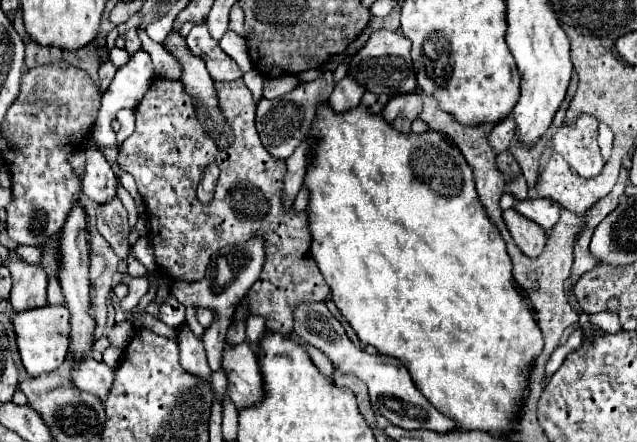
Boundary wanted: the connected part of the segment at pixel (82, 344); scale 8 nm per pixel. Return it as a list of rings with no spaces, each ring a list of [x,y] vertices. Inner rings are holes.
[[[76,205],[64,227],[62,227],[62,245],[60,245],[60,255],[62,255],[62,271],[58,275],[64,297],[66,297],[66,307],[70,311],[70,345],[68,345],[68,361],[70,365],[80,363],[82,359],[90,357],[92,345],[94,345],[94,329],[96,321],[92,317],[92,303],[90,303],[90,263],[88,263],[88,241],[86,241],[86,213]]]

